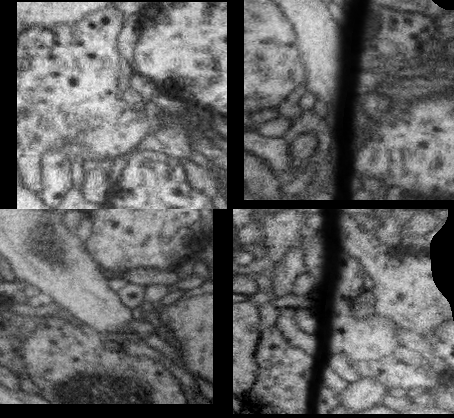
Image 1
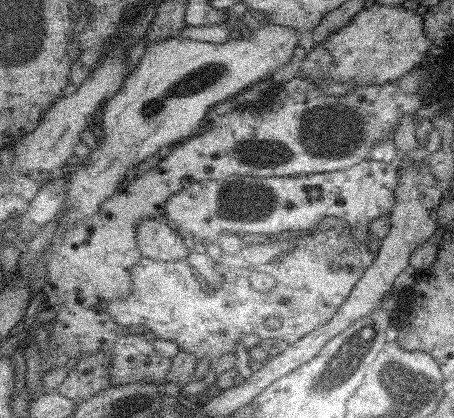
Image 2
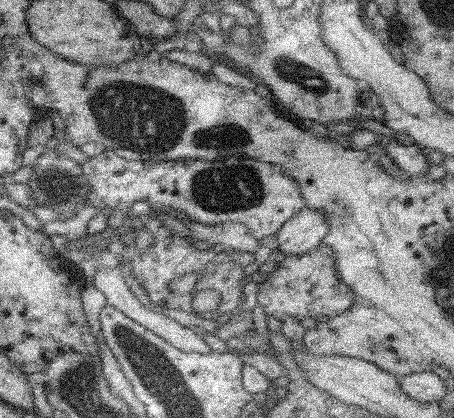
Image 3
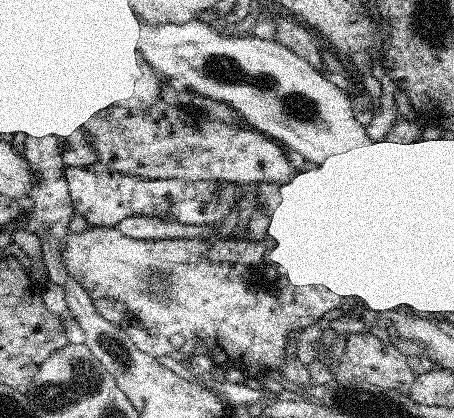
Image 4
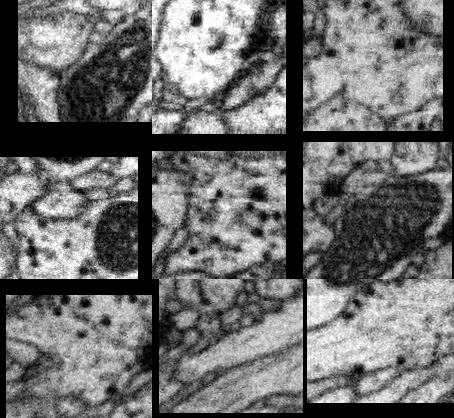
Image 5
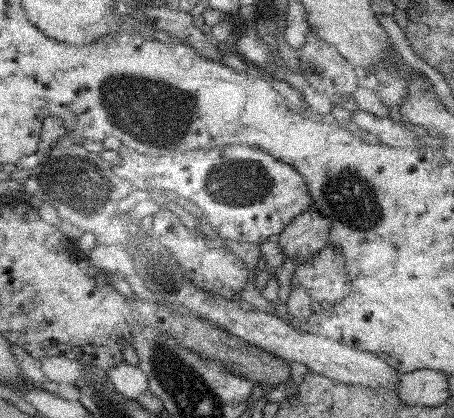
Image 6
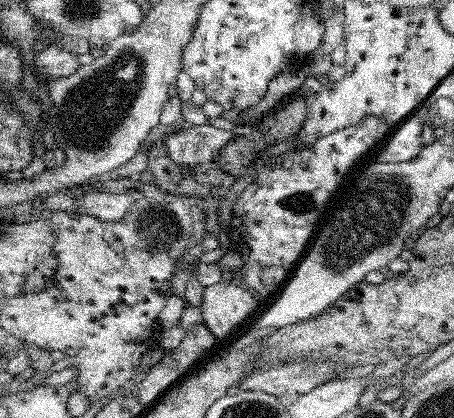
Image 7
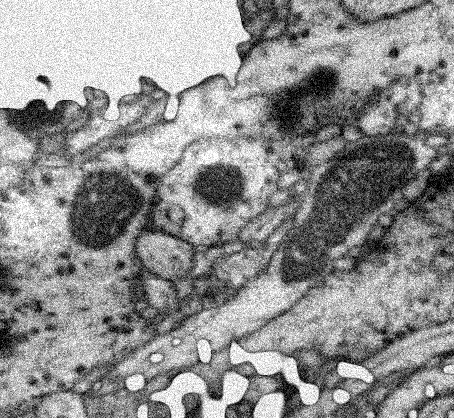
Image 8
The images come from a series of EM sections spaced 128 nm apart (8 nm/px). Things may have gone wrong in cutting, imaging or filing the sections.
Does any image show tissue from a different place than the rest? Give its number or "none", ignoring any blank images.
none

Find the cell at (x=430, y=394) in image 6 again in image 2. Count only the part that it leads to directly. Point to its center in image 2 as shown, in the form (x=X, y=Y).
(x=55, y=408)

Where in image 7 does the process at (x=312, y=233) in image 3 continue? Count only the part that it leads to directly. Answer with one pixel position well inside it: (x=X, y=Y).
(x=229, y=312)

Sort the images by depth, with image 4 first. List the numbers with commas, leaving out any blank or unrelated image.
4, 2, 3, 6, 8, 5, 7, 1

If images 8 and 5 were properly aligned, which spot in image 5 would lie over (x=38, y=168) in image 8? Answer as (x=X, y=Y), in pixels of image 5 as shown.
(x=63, y=197)

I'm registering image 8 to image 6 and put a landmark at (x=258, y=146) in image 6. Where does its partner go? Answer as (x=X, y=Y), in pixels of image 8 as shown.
(x=191, y=150)

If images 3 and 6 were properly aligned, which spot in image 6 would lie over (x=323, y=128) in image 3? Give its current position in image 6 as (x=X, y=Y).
(x=336, y=120)

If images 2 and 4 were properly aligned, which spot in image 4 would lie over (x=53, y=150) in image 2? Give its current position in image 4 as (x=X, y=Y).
(x=401, y=135)

